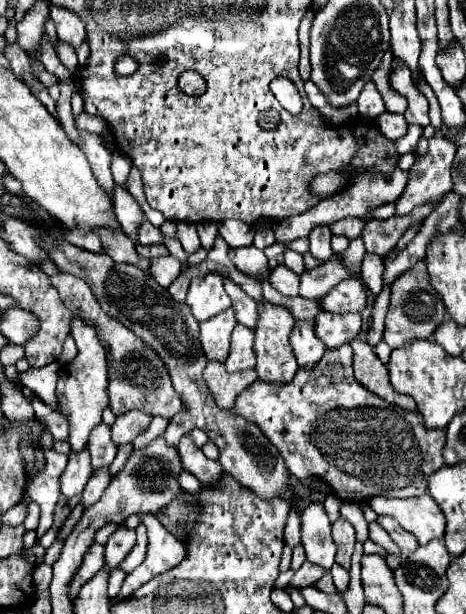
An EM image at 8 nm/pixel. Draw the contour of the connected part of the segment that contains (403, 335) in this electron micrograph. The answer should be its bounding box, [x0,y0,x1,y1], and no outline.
[384,259,446,349]

